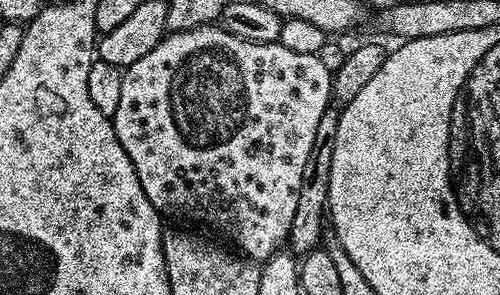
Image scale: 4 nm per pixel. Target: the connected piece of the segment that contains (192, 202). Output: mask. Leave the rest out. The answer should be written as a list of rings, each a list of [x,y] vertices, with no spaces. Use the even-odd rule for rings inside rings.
[[[214,24],[194,30],[166,33],[161,42],[155,44],[151,52],[147,52],[147,56],[124,67],[119,106],[111,121],[115,136],[119,136],[119,144],[123,144],[123,152],[127,152],[127,156],[135,164],[135,172],[139,176],[139,184],[143,184],[143,192],[147,192],[147,200],[151,200],[158,214],[166,219],[178,218],[181,222],[202,222],[203,225],[218,230],[225,238],[233,237],[234,244],[238,246],[234,247],[244,257],[263,264],[289,241],[291,219],[295,217],[295,208],[299,204],[303,167],[307,164],[307,156],[311,156],[311,144],[315,144],[319,120],[323,120],[323,112],[331,105],[332,98],[333,75],[330,70],[323,68],[323,60],[319,60],[316,54],[293,52],[282,42],[251,44],[251,40],[239,40],[239,36],[231,36],[231,32]]]

